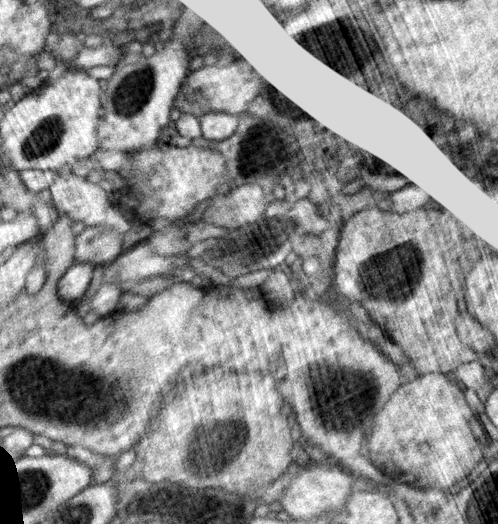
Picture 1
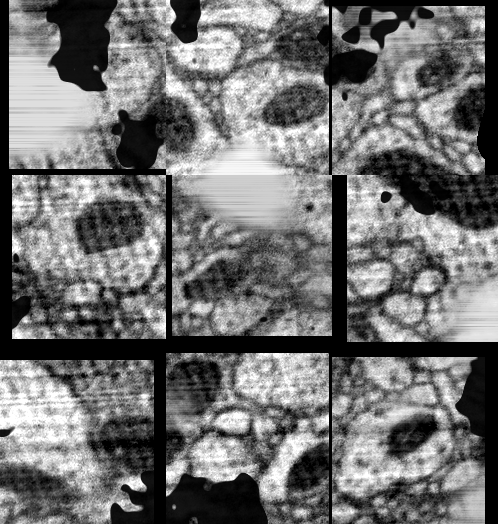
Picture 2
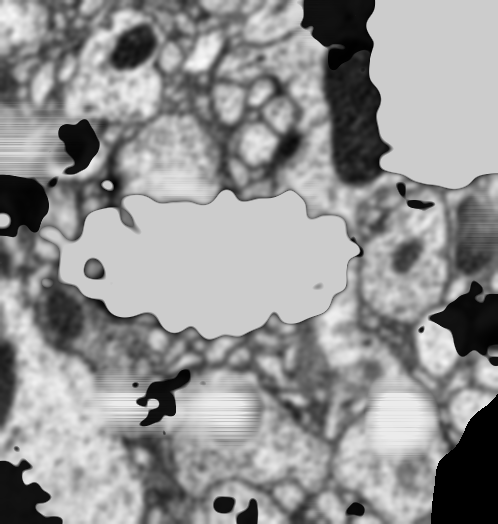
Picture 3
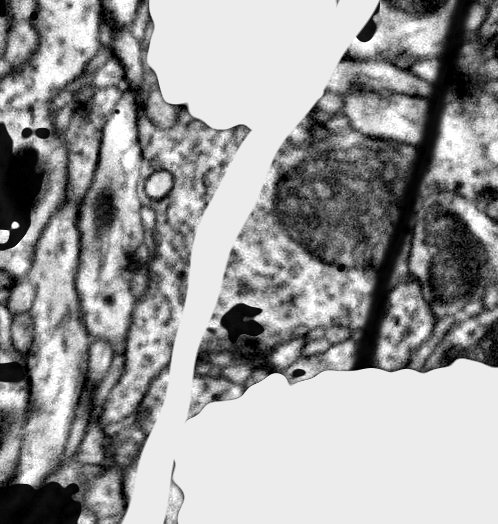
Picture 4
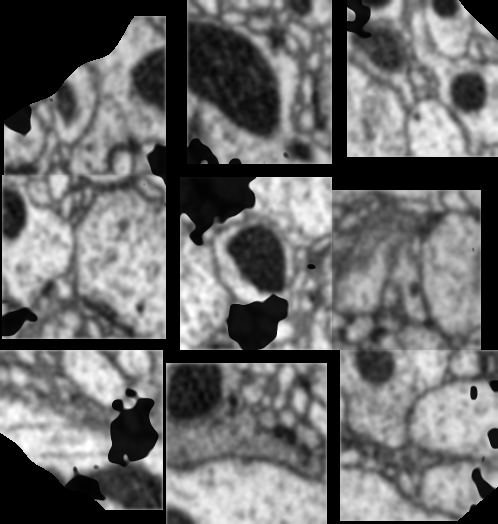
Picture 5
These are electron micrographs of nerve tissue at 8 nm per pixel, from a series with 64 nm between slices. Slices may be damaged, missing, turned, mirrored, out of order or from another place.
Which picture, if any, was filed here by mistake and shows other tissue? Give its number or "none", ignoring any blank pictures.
4

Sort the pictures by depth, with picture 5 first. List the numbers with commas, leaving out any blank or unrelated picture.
5, 3, 2, 1

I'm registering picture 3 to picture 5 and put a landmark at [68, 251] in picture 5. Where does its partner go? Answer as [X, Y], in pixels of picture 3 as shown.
[141, 116]

